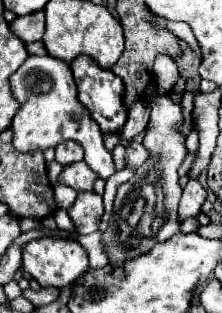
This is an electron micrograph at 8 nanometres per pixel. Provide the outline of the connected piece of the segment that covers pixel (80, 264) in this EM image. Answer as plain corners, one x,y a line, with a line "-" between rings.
44,237
24,247
22,269
42,287
64,287
88,269
88,255
76,241

